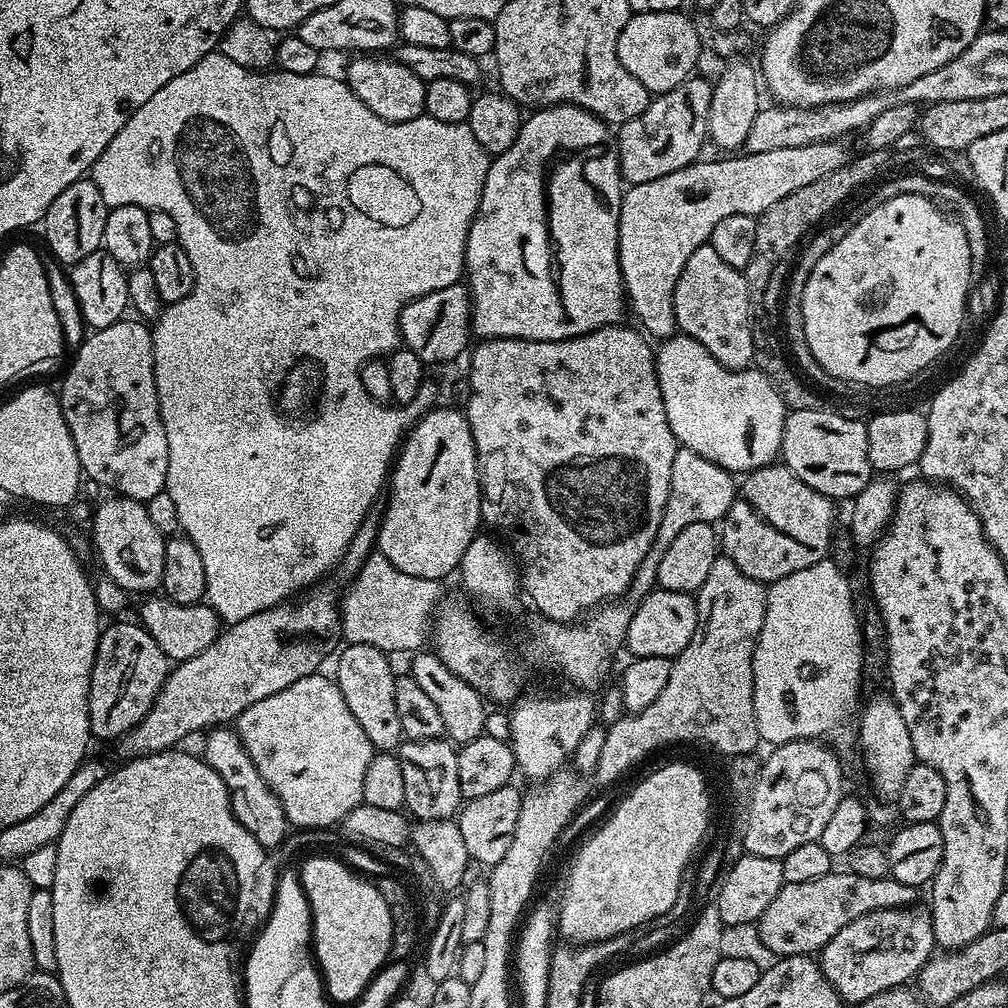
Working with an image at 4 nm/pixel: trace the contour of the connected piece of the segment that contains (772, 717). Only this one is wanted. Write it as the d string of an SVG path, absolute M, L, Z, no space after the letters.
M825 558L819 560L814 566L806 566L806 570L794 570L794 574L786 574L786 578L781 580L773 580L767 585L766 591L768 597L766 598L766 614L764 615L764 621L762 622L762 630L760 631L760 640L756 643L756 649L752 655L752 681L754 682L754 714L756 715L756 721L758 722L758 730L760 731L761 741L765 745L775 746L778 744L785 744L791 740L814 740L817 738L824 738L827 732L832 732L844 719L848 716L848 711L856 704L856 695L860 692L860 679L864 676L864 636L860 633L860 616L856 613L856 600L852 597L852 588L848 585L848 580L844 577L844 572L838 565L832 561L832 558Z

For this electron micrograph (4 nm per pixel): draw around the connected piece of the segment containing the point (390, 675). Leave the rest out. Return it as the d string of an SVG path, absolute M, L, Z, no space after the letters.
M348 644L339 649L335 660L334 679L338 690L342 698L346 698L350 714L358 718L358 726L362 726L366 738L370 738L373 749L382 752L399 749L405 735L402 718L398 714L398 702L394 698L397 673L392 672L389 653L369 644Z

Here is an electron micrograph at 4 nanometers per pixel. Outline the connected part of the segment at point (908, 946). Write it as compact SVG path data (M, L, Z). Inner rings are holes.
M909 906L874 910L854 918L818 953L820 969L835 986L845 1005L858 1006L874 994L899 988L915 977L926 961L932 959L937 947L932 925L932 913L927 907Z

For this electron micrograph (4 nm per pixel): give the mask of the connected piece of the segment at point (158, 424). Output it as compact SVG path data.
M121 318L110 326L97 328L85 335L83 343L75 349L76 357L73 358L60 388L58 387L58 395L66 426L78 450L83 475L87 479L89 476L94 483L101 484L104 488L112 488L108 490L113 493L146 502L154 498L154 494L165 491L169 450L158 406L152 329L143 319L128 319Z

